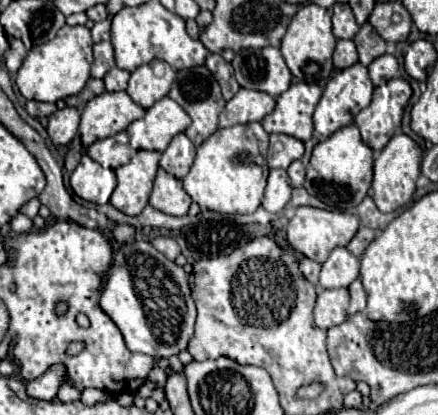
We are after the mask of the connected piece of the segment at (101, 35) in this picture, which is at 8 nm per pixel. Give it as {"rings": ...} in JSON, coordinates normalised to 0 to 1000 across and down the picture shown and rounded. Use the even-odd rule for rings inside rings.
{"rings":[[[251,41],[242,51],[233,51],[233,55],[215,55],[215,65],[210,65],[210,94],[219,104],[251,94]]]}

